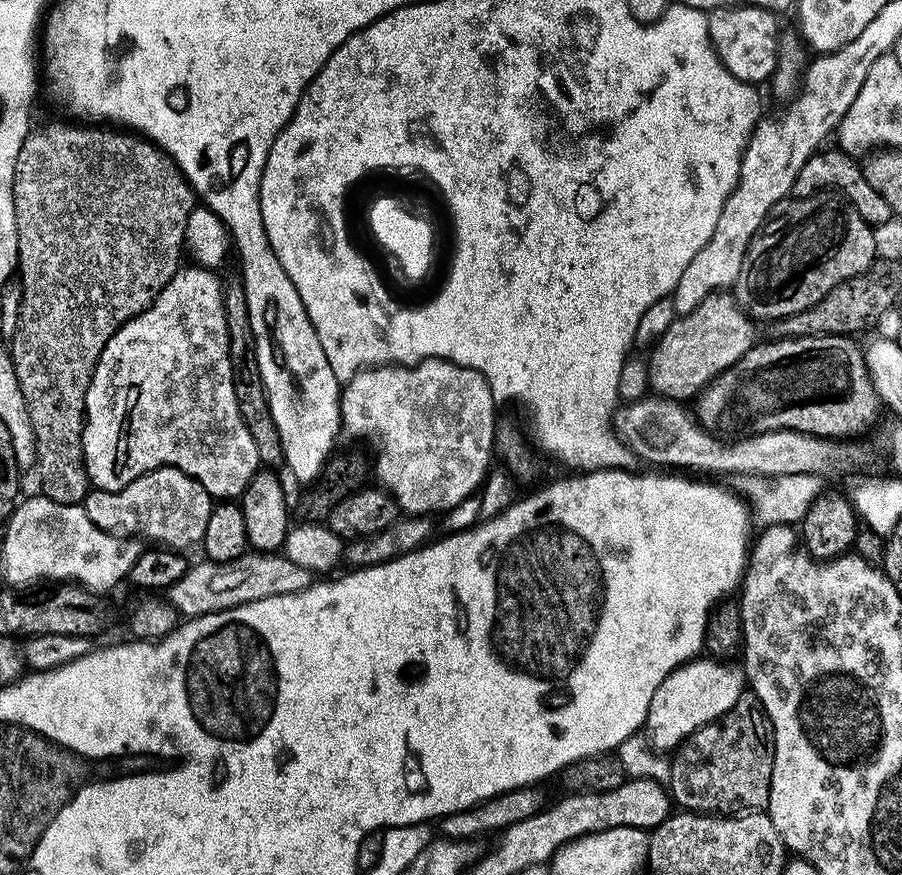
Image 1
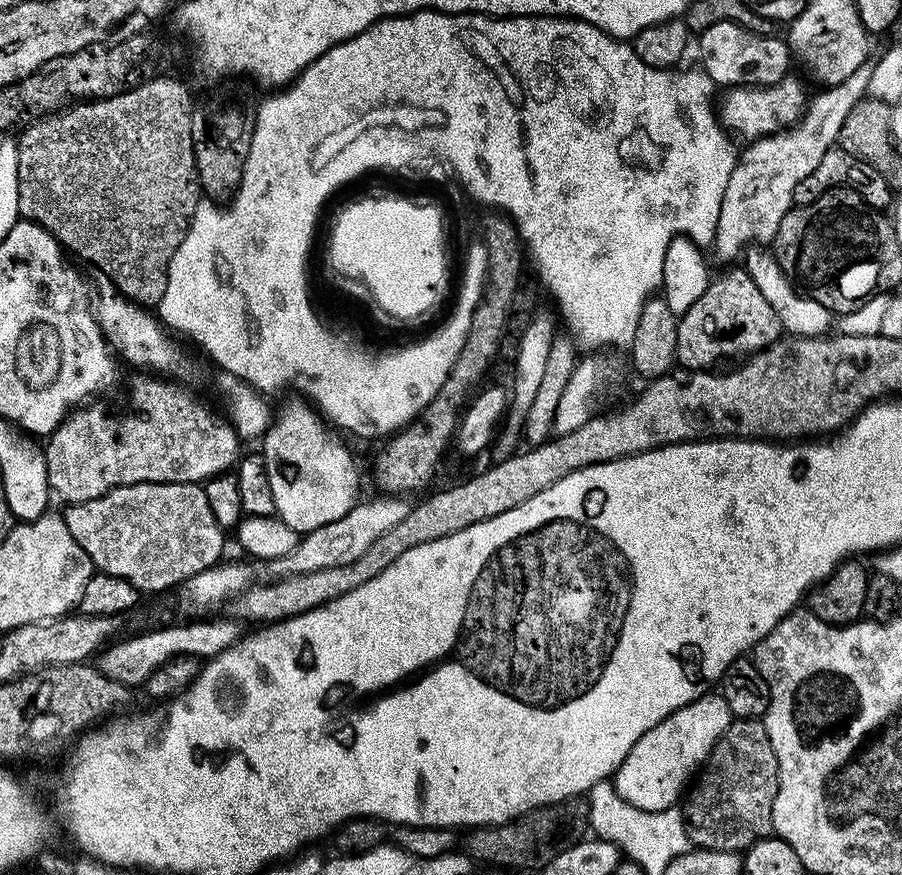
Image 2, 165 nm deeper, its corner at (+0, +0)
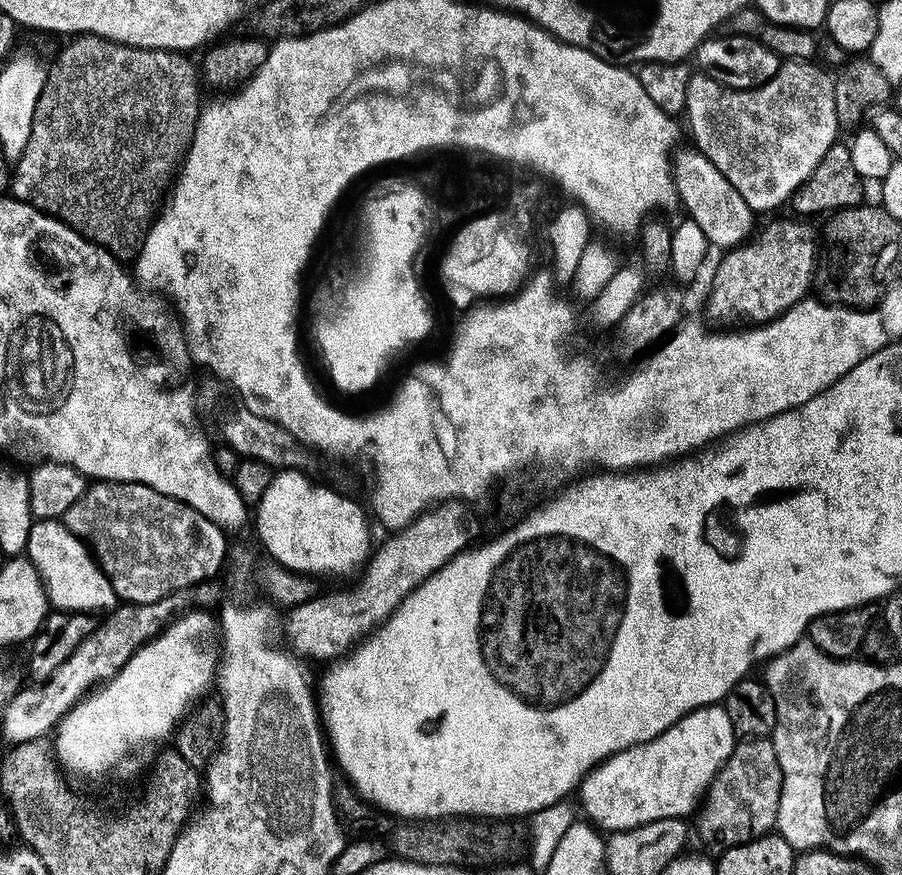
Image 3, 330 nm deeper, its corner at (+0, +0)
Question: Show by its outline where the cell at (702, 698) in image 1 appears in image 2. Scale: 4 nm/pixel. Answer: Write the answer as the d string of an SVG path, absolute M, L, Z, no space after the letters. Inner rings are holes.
M705 694L673 716L666 717L633 746L614 773L615 788L626 803L642 811L664 811L673 807L680 795L685 795L690 781L701 771L716 743L734 721L723 696L712 695Z

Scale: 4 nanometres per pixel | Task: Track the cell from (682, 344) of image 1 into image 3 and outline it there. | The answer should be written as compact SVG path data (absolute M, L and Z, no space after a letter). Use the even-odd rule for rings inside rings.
M791 219L770 221L761 232L753 231L743 244L721 255L708 292L707 319L713 325L732 326L735 320L766 324L809 295L816 275L818 232L803 219Z

